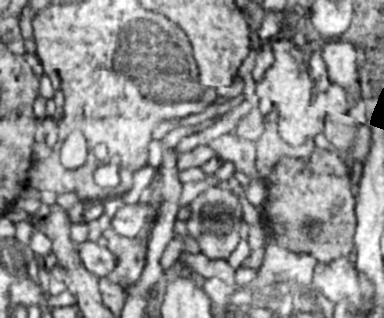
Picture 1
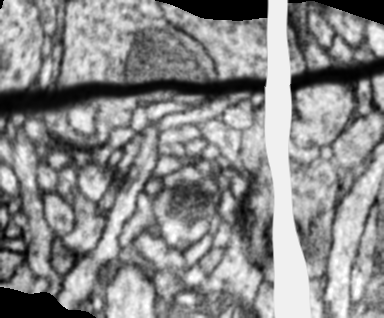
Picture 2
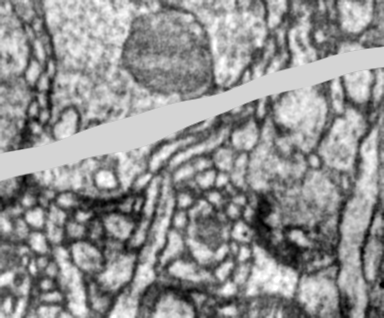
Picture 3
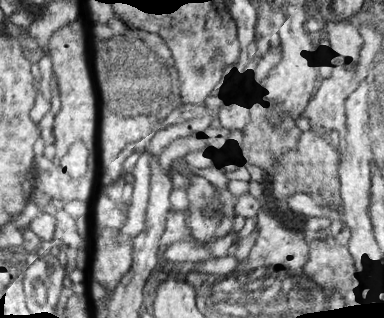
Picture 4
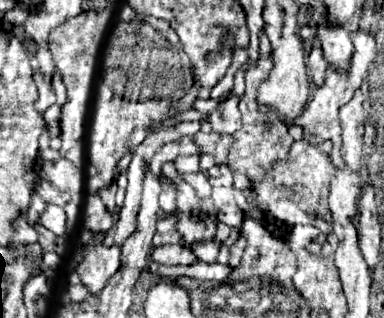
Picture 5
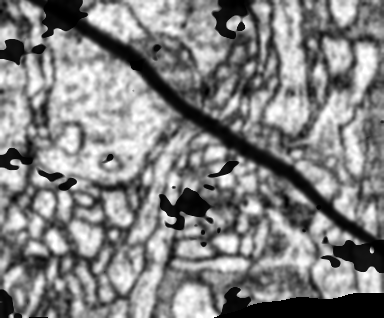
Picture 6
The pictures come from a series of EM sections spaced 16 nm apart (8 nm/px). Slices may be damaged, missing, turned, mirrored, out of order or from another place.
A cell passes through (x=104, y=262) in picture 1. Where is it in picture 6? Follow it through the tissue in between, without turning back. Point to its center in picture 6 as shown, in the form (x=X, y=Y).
(x=88, y=240)

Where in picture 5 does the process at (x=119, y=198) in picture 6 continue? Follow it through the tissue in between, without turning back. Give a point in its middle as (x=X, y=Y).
(x=96, y=217)

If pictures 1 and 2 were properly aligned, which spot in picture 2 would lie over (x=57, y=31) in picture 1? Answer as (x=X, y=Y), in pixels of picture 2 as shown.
(x=85, y=21)

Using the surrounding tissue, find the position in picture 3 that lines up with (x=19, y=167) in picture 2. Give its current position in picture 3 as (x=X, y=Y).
(x=48, y=228)

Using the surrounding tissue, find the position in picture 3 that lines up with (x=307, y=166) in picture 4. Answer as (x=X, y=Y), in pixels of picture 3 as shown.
(x=308, y=202)

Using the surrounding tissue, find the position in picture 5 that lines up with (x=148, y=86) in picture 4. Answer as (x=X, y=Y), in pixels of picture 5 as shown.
(x=158, y=71)

